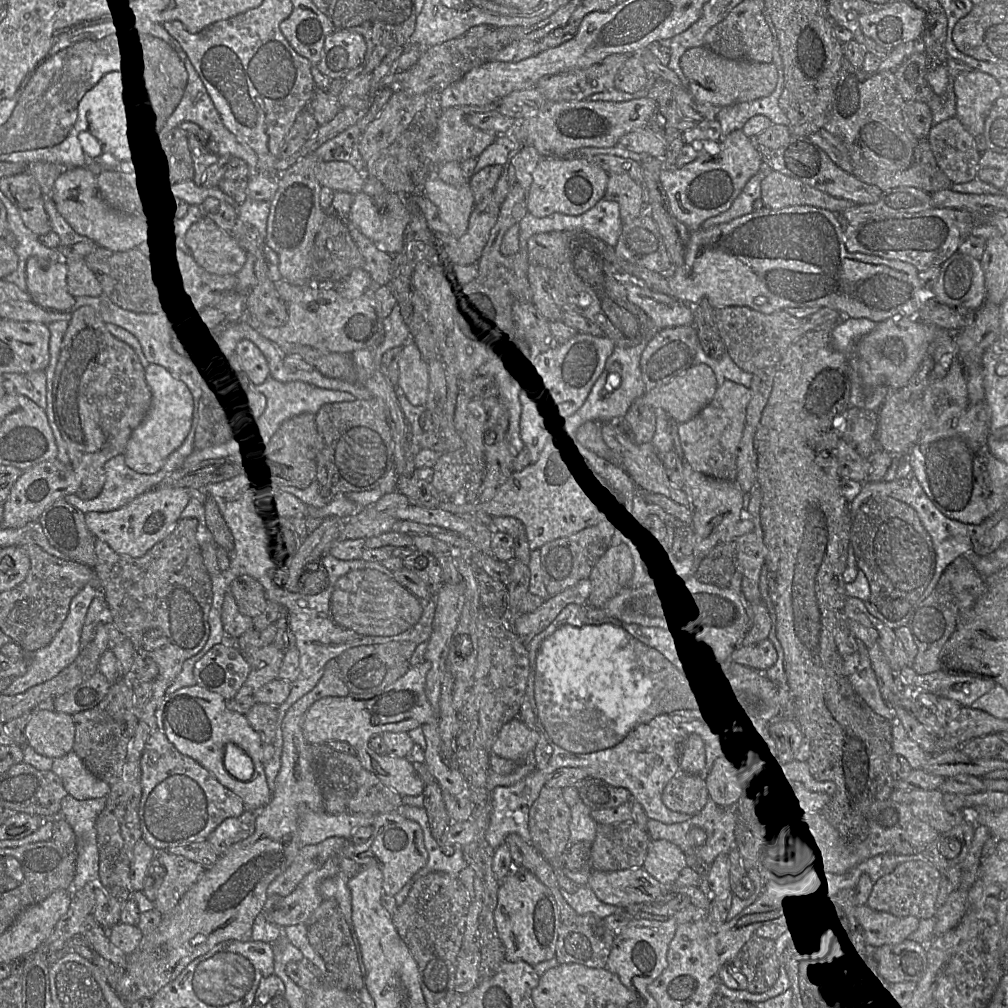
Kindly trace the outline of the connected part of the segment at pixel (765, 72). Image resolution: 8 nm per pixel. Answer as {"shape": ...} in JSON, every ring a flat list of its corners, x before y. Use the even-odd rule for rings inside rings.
{"shape":[[709,48,688,49,680,59,688,79,688,91,697,103,724,107,767,97,778,83,778,70,773,63,751,63,724,58]]}

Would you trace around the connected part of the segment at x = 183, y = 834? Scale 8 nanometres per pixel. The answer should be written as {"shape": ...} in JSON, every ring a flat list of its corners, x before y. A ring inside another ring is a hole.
{"shape":[[160,731,154,732,146,741,140,759,140,767,142,796,138,816,142,839,156,851,207,840,208,836,224,820,238,817,245,810,244,802,238,795,223,786,194,759,180,753]]}

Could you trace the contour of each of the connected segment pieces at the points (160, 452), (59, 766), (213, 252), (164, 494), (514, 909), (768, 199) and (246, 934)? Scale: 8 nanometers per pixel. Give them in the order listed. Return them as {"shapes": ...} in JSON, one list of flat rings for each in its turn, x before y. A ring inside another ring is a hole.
{"shapes":[[[150,363,145,369,145,378,152,393,150,409,132,433,123,456,125,464,136,473,155,474,188,436,193,421,194,399,186,384,160,365]],[[73,751,53,759,51,768,63,782,66,792,77,800,106,797,110,788,94,776]],[[201,221,191,229,187,246,194,261,205,271,236,275,246,261,246,252,210,221]],[[185,488,153,489,118,510,85,514,85,524,96,540,107,544,116,554,141,558,168,536,190,499,191,494]],[[514,866,500,882,494,920,505,947,505,960,524,961,531,966,555,958,561,926,559,908,551,891,530,871]],[[772,170,763,179,761,199,767,208,776,210,808,205,840,213,856,205,850,200,831,196,776,170]],[[332,659,325,665,323,676,314,689,286,711,281,722,280,770,270,802,256,813,254,833,220,854,216,863,205,869,178,904,162,916,160,925,143,936,138,947,127,955,125,971,115,987,116,994,127,1005,141,998,151,998,175,979,190,962,218,943,251,940,252,925,264,908,268,886,284,873,303,846,298,836,300,815,307,810,324,812,312,745,307,743,302,730,304,716,320,699,344,698,349,695,341,679,338,663,336,659]]]}

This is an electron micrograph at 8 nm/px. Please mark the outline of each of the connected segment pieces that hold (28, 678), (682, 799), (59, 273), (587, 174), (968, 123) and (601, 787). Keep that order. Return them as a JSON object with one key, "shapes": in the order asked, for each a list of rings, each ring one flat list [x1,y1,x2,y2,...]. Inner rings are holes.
{"shapes":[[[86,585,74,596,70,603,68,615,53,641,47,647,35,652,26,652,24,654,24,658,28,662,26,673,22,676,14,678,12,683,2,694,13,696,24,693,36,685,53,679,77,659,82,650,81,634,86,615,93,599,97,596,97,594,101,594,101,591,97,590,92,585]],[[679,773,665,786,662,799,672,811,697,815,710,800,706,777]],[[32,256,26,262,26,285,31,300,46,310,69,312,76,298,67,287,67,265,64,260,42,267]],[[543,157,539,161,536,168,534,169,534,171,532,173,532,177,533,177,533,195,532,195,532,208,529,212,529,221,530,221,531,217,534,217,534,216,538,217,538,218,546,218,546,217,550,217,556,213,561,213,561,214,571,215,571,216,577,216,577,215,581,215,581,214,585,213,590,208,592,208,594,205,596,205,596,203,604,197,606,187,607,187,607,182,609,179,609,174,605,170,603,170,601,167,599,167,595,164,589,163,584,159]],[[972,69,954,79,954,93,955,117,972,135,983,134,989,111,1003,95,998,80,989,74]],[[595,777,577,782,580,799,591,809,606,809,629,803,633,797,627,788,615,787]]]}

